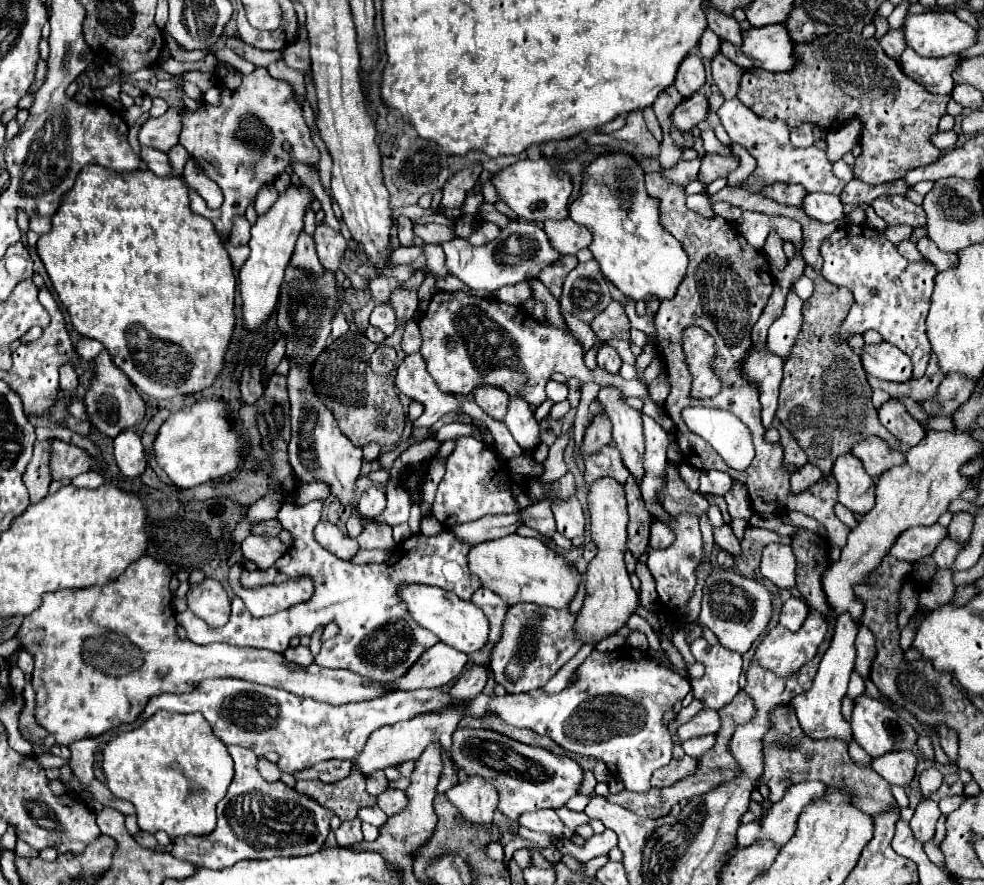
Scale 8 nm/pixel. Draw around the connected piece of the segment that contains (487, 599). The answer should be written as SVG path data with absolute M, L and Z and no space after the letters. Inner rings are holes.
M480 589L474 591L472 599L470 599L476 607L480 607L490 623L490 635L488 635L488 643L496 643L496 639L500 637L500 623L504 621L504 611L508 609L508 603L504 603L496 593L488 591L488 589Z

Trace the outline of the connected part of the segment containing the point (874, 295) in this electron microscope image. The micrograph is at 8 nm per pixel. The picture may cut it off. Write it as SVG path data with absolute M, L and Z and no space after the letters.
M850 223L848 229L838 227L832 237L828 237L824 245L820 245L820 253L824 259L824 279L834 285L848 287L854 295L854 305L850 307L850 313L842 323L840 337L846 339L850 333L864 333L866 329L876 329L884 341L896 345L912 359L912 379L920 379L926 371L932 351L926 333L926 315L932 303L930 297L934 289L934 277L938 273L936 267L926 259L904 259L902 255L898 255L898 251L884 233L866 225L862 227Z

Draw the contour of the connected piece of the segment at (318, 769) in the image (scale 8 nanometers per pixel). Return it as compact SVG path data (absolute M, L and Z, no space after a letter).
M330 759L330 761L324 761L324 763L318 763L310 769L302 769L302 771L296 771L292 773L296 781L300 779L320 779L320 781L338 781L338 779L344 779L352 769L352 761L336 761L336 759Z

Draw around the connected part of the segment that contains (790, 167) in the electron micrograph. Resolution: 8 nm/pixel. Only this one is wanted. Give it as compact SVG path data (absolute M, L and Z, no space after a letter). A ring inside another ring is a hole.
M736 97L724 101L716 113L718 113L718 119L724 125L726 133L730 135L730 139L738 141L742 147L746 147L748 153L758 161L756 171L748 179L748 191L758 191L758 187L776 183L776 181L800 183L810 193L822 191L822 193L840 195L840 191L844 189L846 183L832 175L832 163L828 161L826 153L816 147L794 149L788 141L788 127L784 127L784 123L760 119L746 105L742 105L740 99L736 99Z

